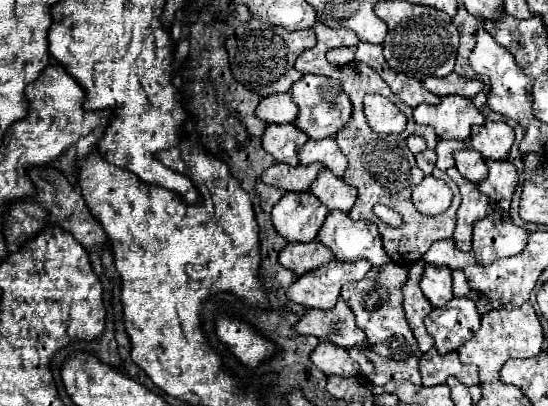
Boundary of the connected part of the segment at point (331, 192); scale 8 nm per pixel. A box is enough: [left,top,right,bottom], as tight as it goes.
[311,168,357,212]

